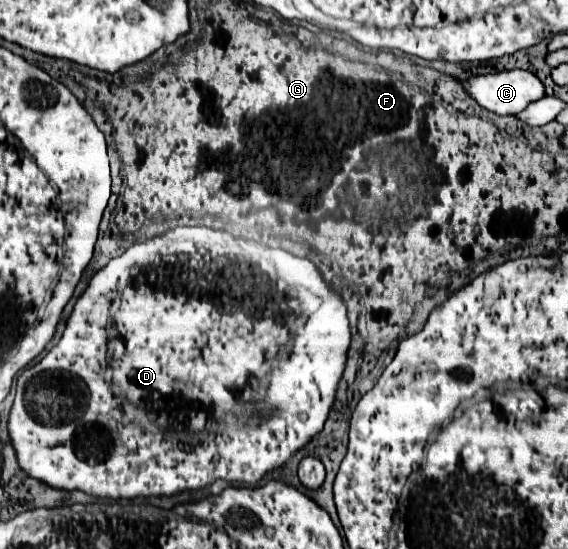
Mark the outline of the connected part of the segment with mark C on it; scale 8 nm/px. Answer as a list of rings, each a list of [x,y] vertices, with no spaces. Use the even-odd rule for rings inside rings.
[[[522,69],[470,77],[464,85],[484,109],[496,115],[518,115],[526,105],[546,95],[542,81]]]

